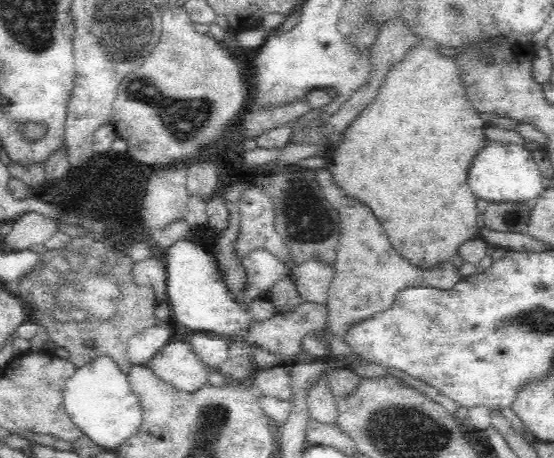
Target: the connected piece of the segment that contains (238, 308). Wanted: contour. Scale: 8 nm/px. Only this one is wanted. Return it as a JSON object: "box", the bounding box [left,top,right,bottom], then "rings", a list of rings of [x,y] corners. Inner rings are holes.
{"box":[168,242,282,342],"rings":[[[176,242],[168,254],[168,304],[172,304],[172,322],[186,324],[196,334],[214,334],[228,342],[250,342],[250,334],[256,324],[272,322],[282,310],[274,304],[272,296],[260,294],[254,296],[250,302],[234,302],[228,290],[218,284],[214,274],[214,252],[208,250],[204,244],[192,242]]]}

